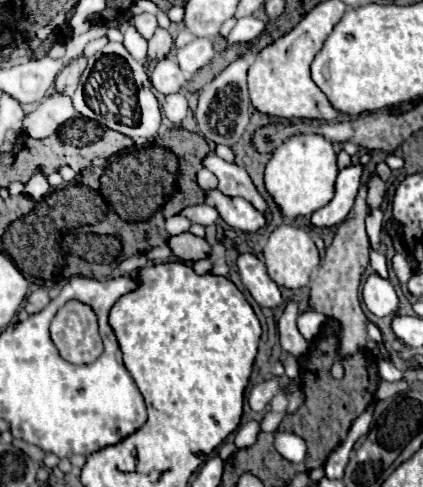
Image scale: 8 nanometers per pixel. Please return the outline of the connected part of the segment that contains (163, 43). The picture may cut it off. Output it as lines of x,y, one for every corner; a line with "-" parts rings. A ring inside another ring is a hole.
158,28
158,30
154,32
154,36
148,40
148,58
150,58
152,62
162,60
164,56
168,56
172,44
174,44
174,42
172,42
172,36
168,34
168,30

